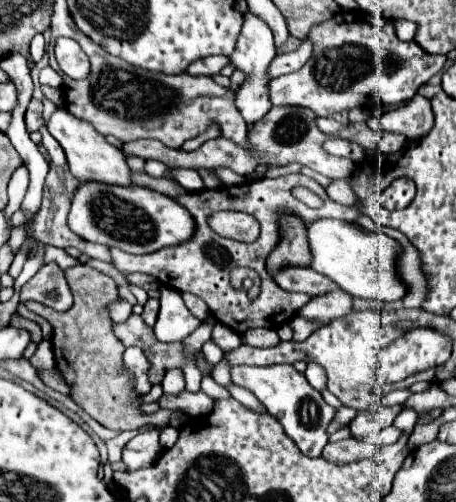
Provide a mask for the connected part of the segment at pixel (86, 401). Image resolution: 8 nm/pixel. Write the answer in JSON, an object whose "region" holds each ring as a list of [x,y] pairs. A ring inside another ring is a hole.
{"region":[[[77,264],[73,268],[65,270],[65,278],[73,292],[73,306],[67,312],[55,312],[39,302],[25,302],[25,306],[43,316],[51,328],[51,344],[55,354],[55,366],[63,374],[65,382],[71,386],[71,398],[99,424],[103,424],[109,430],[137,430],[141,426],[163,426],[167,418],[173,418],[179,414],[183,420],[187,416],[183,412],[175,410],[157,410],[155,414],[141,414],[137,398],[131,390],[131,382],[127,382],[127,374],[123,374],[123,350],[125,346],[119,342],[119,338],[113,334],[113,320],[109,318],[109,304],[121,300],[117,286],[111,276],[87,266]]]}

